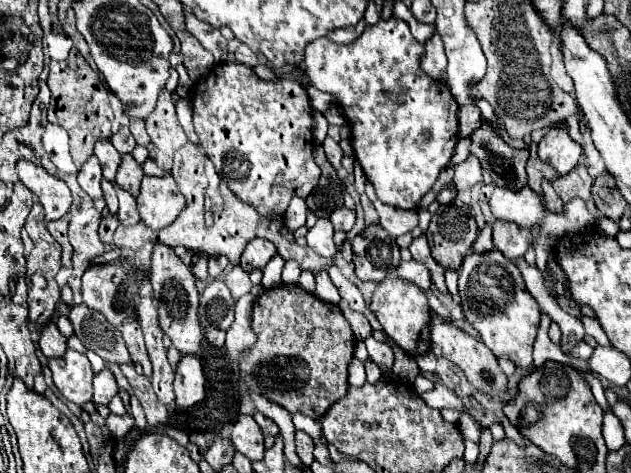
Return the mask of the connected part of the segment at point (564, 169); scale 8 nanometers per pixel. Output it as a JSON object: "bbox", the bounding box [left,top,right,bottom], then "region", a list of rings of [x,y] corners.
{"bbox":[537,129,583,175],"region":[[[551,129],[545,139],[541,139],[537,155],[543,163],[551,165],[559,175],[567,175],[575,165],[579,165],[583,149],[575,143],[565,129]]]}

